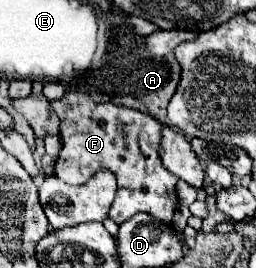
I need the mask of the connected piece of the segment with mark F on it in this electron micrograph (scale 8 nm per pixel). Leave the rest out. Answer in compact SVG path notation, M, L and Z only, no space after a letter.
M68 92L64 98L54 100L52 108L60 118L60 136L64 140L64 148L54 164L54 176L66 184L84 184L100 168L106 168L118 182L116 198L108 212L110 220L122 224L138 212L148 212L160 222L172 222L178 206L178 178L162 166L158 154L162 122L134 108L116 106L112 102L98 104L82 92Z

